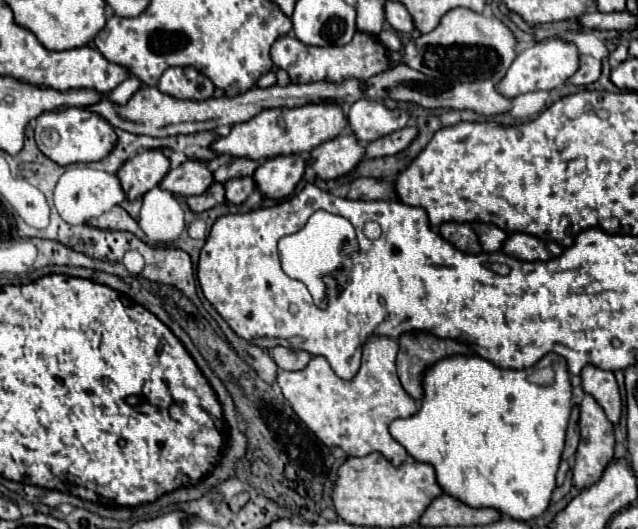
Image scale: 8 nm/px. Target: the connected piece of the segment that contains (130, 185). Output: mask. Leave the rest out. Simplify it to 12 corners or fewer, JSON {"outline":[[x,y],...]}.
{"outline":[[141,150],[117,174],[127,200],[159,186],[171,162]]}

